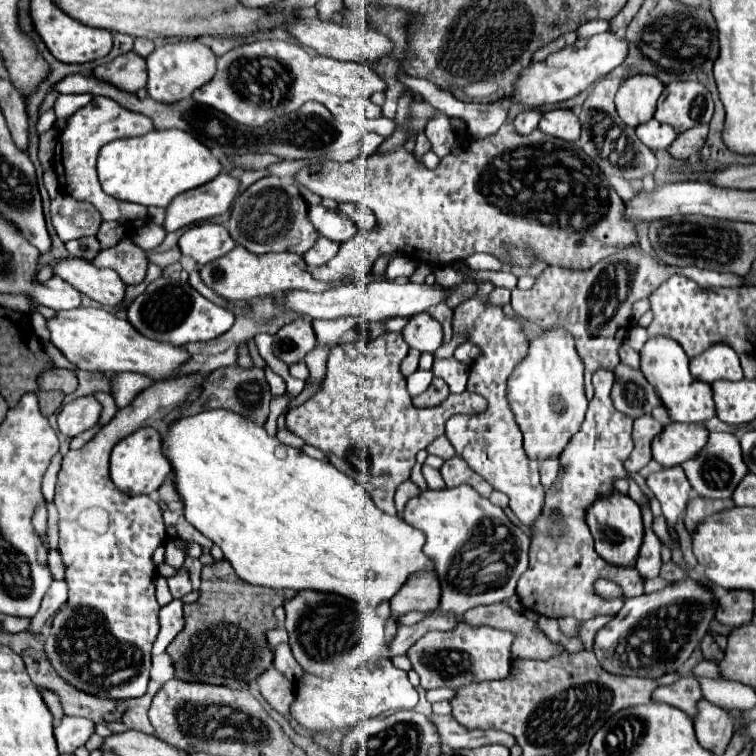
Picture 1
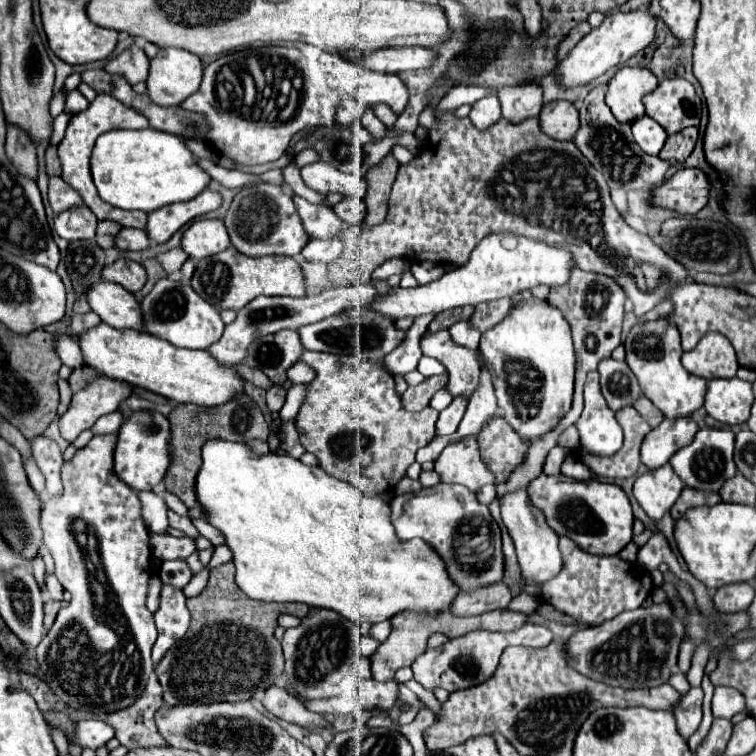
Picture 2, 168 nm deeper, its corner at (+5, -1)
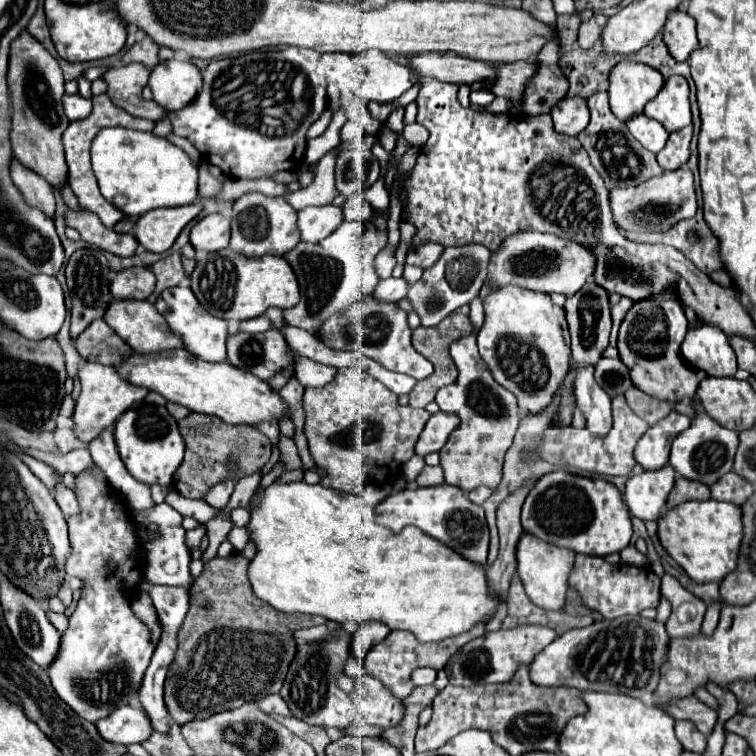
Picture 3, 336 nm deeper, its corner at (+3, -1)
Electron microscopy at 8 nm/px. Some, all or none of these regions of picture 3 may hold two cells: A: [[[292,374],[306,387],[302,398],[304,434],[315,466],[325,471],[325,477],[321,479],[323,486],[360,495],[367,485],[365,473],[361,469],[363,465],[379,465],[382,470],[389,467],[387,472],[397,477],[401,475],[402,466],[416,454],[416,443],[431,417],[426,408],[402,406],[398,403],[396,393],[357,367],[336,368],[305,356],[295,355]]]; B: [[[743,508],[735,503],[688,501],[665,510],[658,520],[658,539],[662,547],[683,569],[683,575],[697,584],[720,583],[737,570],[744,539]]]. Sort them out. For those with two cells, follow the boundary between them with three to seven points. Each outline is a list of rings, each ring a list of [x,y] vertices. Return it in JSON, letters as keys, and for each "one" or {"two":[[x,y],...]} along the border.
{"A":{"two":[[337,368],[330,381],[321,386],[309,386],[306,388]]},"B":"one"}

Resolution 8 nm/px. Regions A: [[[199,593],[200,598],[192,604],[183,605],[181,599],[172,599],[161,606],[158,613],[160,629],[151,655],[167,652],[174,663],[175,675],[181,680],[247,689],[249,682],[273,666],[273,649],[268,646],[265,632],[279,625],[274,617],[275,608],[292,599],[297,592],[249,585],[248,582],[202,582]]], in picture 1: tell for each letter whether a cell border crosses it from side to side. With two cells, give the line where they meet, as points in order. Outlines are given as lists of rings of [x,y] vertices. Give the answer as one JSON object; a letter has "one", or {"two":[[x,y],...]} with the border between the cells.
{"A":{"two":[[183,605],[183,627],[167,644],[165,651]]}}

